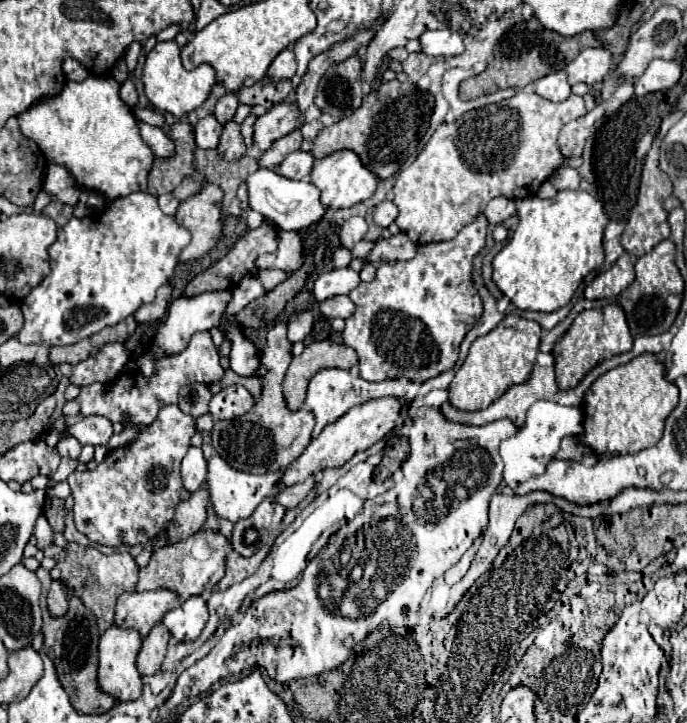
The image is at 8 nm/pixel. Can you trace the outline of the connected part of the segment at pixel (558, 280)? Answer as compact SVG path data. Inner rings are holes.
M558 191L554 199L520 199L516 201L520 225L514 231L512 239L506 243L506 247L496 255L492 267L494 267L494 281L500 287L500 291L510 297L512 305L518 309L528 311L556 311L564 307L578 285L584 281L584 277L600 267L604 263L604 229L608 225L608 215L604 211L602 201L598 201L594 195L586 191Z

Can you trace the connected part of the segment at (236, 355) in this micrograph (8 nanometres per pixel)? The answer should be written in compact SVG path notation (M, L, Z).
M228 317L224 331L226 331L226 337L232 341L230 369L242 377L252 377L260 367L260 357L256 353L256 347L240 333L240 327L236 325L234 317Z

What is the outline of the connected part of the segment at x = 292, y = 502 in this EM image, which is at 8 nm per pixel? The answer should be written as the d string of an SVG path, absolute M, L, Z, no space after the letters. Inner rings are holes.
M308 477L304 483L298 483L298 485L282 487L280 493L276 495L276 501L286 509L294 509L312 491L312 487L314 487L314 477Z

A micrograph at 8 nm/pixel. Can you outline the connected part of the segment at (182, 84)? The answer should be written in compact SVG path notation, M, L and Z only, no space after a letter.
M164 41L164 43L156 43L156 47L146 55L142 81L144 81L146 97L154 105L154 109L172 113L174 117L186 117L188 113L198 109L208 99L212 87L216 85L216 71L208 63L204 63L192 71L184 69L182 61L180 61L178 43Z

